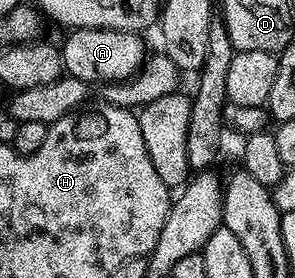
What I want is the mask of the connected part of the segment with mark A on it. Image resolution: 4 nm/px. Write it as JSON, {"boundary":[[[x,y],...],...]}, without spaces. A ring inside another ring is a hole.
{"boundary":[[[76,28],[64,44],[63,71],[66,75],[85,82],[88,86],[106,85],[108,82],[129,80],[148,59],[149,51],[143,45],[143,36],[137,32],[122,32],[108,28]]]}

